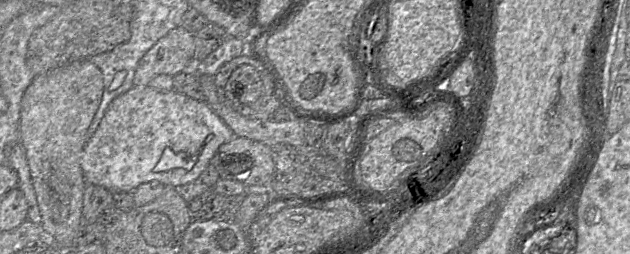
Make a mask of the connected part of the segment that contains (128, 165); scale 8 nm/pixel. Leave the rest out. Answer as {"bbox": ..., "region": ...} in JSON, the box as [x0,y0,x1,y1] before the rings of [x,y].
{"bbox":[81,86,233,193],"region":[[[134,86],[127,92],[119,95],[109,104],[97,130],[93,136],[86,142],[81,156],[81,168],[86,184],[102,186],[111,193],[115,192],[133,192],[138,186],[150,181],[158,181],[166,187],[177,187],[195,181],[202,172],[211,163],[213,156],[218,148],[233,139],[233,131],[225,122],[209,107],[204,100],[195,100],[176,91],[160,91],[147,86]]]}

